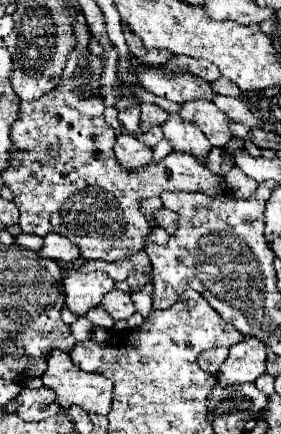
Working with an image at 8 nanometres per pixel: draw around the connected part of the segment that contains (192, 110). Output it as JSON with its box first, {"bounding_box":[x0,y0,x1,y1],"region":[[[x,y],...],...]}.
{"bounding_box":[180,100,232,148],"region":[[[208,100],[186,102],[180,110],[180,118],[186,118],[188,122],[200,126],[200,130],[204,132],[204,136],[210,140],[212,146],[220,148],[228,140],[232,140],[232,134],[228,130],[230,118]]]}

